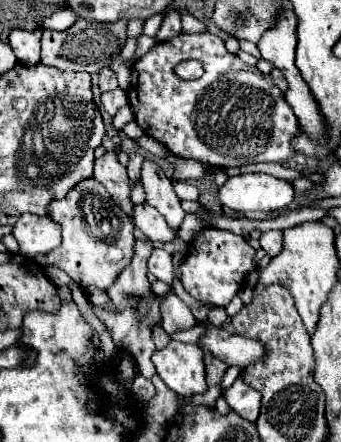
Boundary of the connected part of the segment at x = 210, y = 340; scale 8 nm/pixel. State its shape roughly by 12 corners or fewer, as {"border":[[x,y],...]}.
{"border":[[211,322],[199,342],[225,364],[245,368],[265,348]]}

